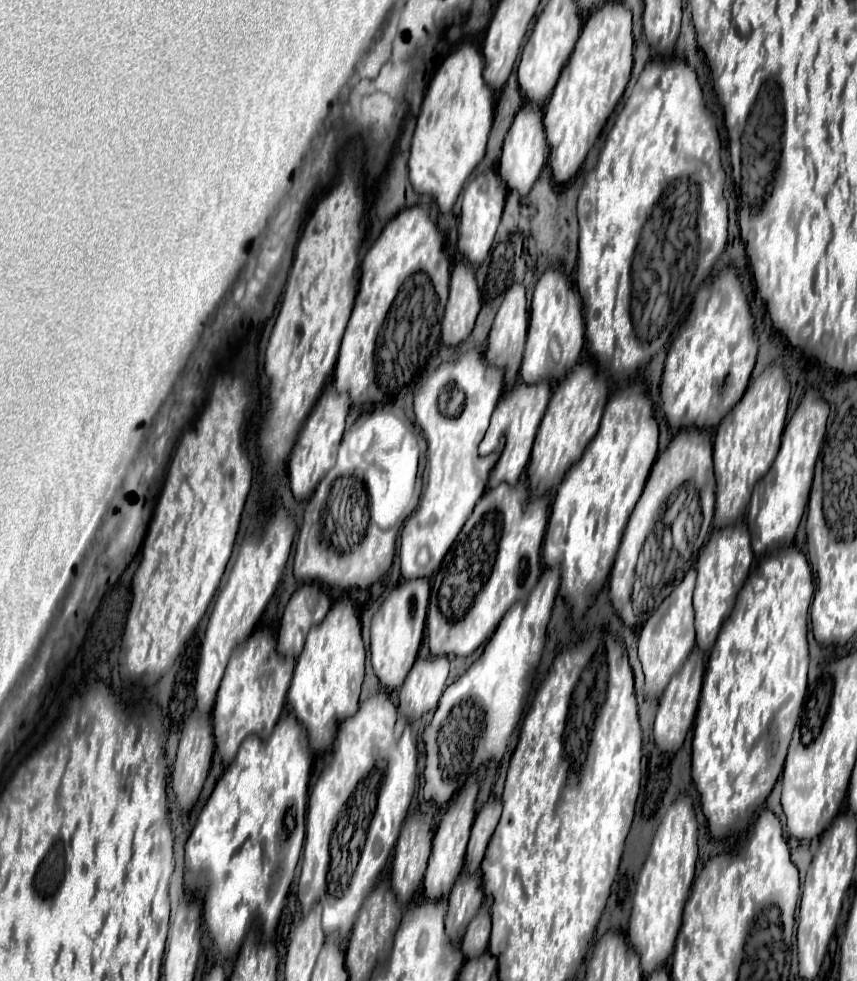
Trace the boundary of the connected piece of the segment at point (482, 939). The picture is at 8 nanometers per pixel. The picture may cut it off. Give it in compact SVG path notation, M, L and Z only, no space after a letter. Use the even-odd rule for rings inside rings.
M488 901L482 903L478 915L472 919L466 937L462 941L462 953L466 957L466 961L476 959L478 955L482 955L482 951L488 949L488 939L490 939L490 911L488 911Z

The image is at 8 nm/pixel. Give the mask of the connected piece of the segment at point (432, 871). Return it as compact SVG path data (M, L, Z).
M478 777L468 779L464 789L452 799L452 803L442 811L442 821L438 825L438 831L432 841L432 853L426 869L426 879L424 879L424 899L426 901L438 901L442 897L450 895L450 887L454 887L462 867L464 867L464 853L466 845L470 839L470 827L474 823L474 801L478 795Z

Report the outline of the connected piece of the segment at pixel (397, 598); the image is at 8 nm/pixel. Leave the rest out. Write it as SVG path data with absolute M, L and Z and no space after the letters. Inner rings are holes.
M412 579L400 583L382 603L378 613L372 619L372 667L378 675L380 685L390 691L398 691L414 665L418 647L422 643L422 633L426 625L426 609L430 599L428 579Z

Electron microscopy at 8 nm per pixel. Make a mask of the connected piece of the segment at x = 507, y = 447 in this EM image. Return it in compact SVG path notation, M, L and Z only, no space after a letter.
M520 381L514 385L514 389L504 395L492 415L492 421L490 421L490 427L488 427L488 433L484 437L484 441L480 443L480 453L482 455L490 455L494 453L498 447L500 447L500 441L504 439L504 447L490 471L490 481L488 481L488 487L494 489L498 487L500 483L518 483L518 479L522 477L522 473L526 471L526 465L528 465L528 459L530 459L530 451L532 451L532 443L534 443L534 437L536 437L536 431L538 431L538 425L542 421L542 415L548 407L548 401L550 401L550 383L536 383L536 385L522 385Z

